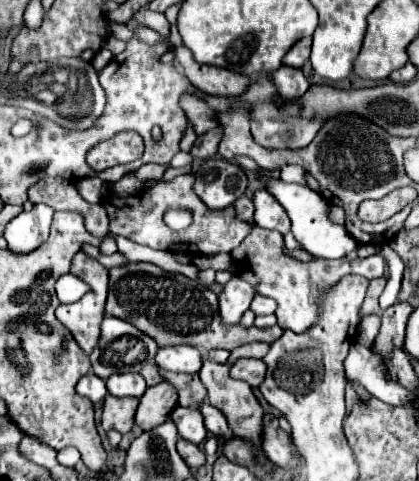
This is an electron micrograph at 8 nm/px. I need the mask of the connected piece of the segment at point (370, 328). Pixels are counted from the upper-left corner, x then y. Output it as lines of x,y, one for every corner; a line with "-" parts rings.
376,315
362,317
362,321
358,325
358,337
356,337
356,341
360,345
364,345
364,347
372,347
374,337
378,335
378,329
380,329
380,319
376,319

